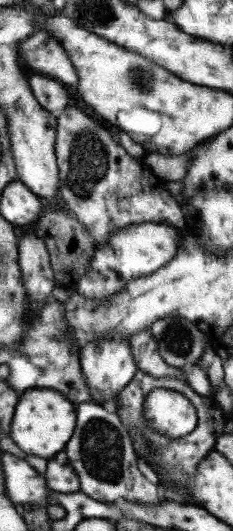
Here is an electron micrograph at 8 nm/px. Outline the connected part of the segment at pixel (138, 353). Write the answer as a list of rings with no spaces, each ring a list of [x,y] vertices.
[[[144,329],[129,339],[130,350],[134,364],[139,371],[151,377],[173,377],[186,381],[182,371],[167,365],[158,354],[156,341],[150,336],[150,331]]]

